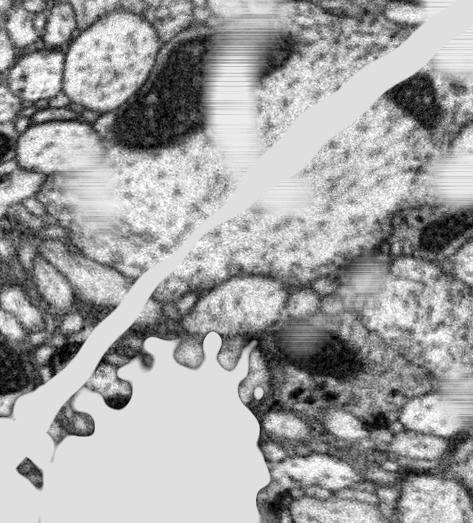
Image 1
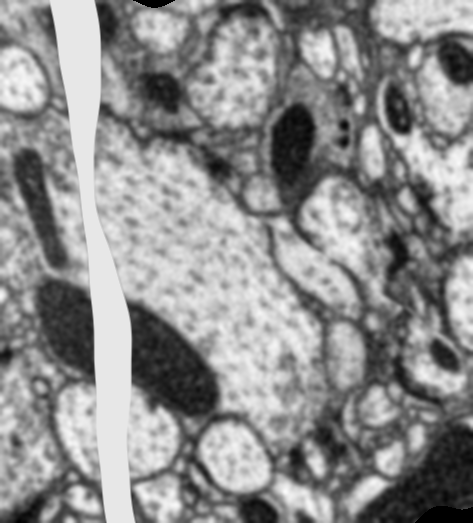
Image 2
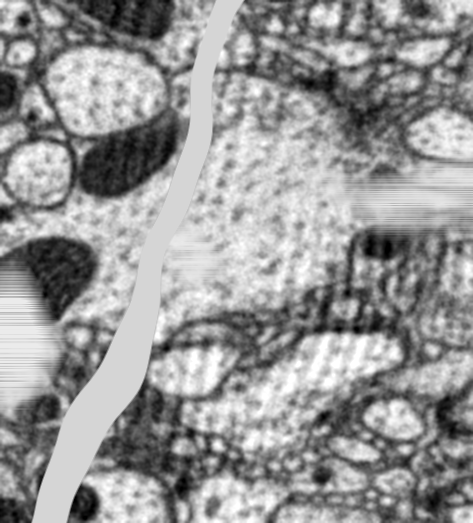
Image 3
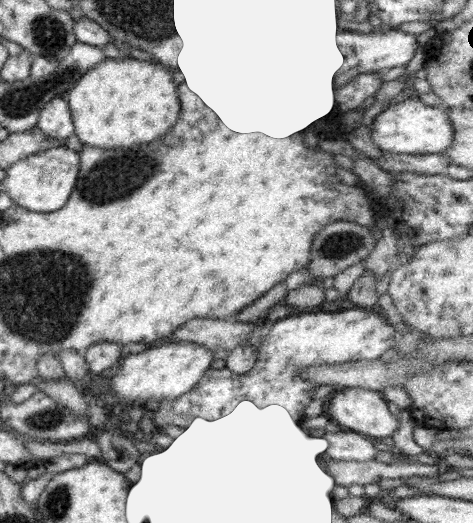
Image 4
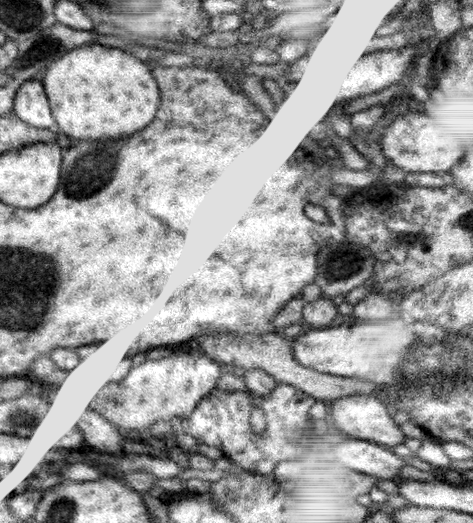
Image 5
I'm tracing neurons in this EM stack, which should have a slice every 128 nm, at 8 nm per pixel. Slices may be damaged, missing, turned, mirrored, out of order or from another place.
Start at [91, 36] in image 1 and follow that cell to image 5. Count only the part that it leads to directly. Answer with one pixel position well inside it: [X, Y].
[104, 92]

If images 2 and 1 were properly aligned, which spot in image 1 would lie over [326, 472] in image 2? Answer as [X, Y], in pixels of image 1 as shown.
[3, 225]

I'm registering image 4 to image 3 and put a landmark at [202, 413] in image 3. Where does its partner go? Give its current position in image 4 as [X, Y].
[179, 404]

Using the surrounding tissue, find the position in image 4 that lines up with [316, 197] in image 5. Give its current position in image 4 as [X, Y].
[303, 187]

